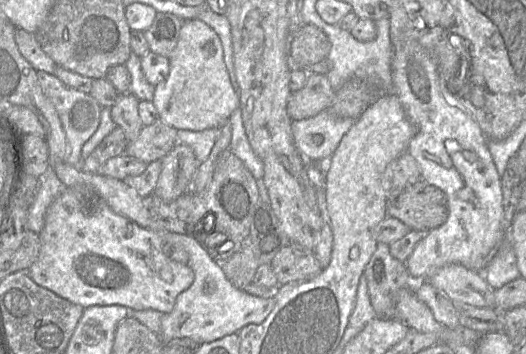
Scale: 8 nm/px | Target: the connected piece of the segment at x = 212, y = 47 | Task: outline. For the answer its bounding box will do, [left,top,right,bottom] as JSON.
[152,18,240,131]

